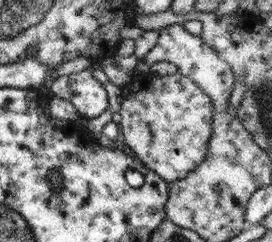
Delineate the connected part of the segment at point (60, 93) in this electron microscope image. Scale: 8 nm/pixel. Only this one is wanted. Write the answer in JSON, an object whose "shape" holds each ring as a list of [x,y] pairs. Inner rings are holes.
{"shape":[[[84,70],[54,79],[47,92],[50,97],[70,102],[80,118],[90,119],[107,111],[107,96],[103,86],[88,70]]]}

